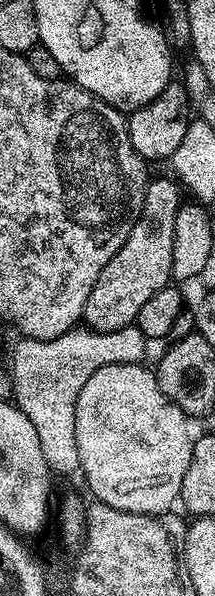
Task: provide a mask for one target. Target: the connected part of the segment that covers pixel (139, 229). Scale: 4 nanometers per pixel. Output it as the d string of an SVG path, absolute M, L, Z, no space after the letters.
M173 176L147 180L142 210L128 239L124 239L120 251L108 259L108 267L100 271L100 279L96 279L92 295L88 295L82 316L89 328L111 333L135 324L140 307L144 307L156 291L171 284L172 235L176 232L176 211L184 204L182 195L183 190Z

